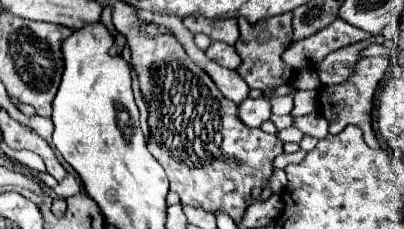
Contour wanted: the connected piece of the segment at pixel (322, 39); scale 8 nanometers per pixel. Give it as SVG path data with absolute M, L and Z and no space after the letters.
M337 18L333 24L319 30L311 38L305 38L301 42L293 42L283 52L283 62L295 70L297 68L311 68L313 62L321 62L333 50L349 46L349 44L365 40L365 38L367 38L365 30L353 28L351 24L345 24L341 18Z

